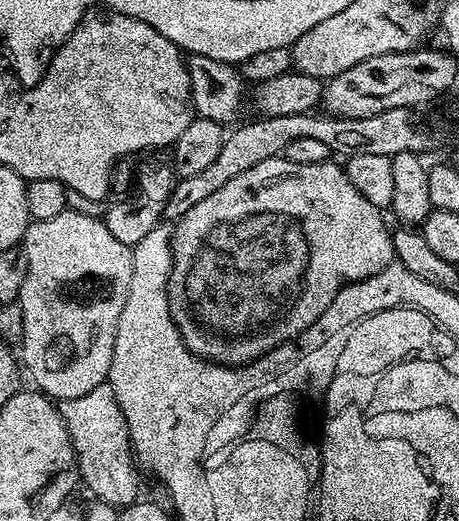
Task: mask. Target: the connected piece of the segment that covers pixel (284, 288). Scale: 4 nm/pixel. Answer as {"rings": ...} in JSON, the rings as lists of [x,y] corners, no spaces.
{"rings":[[[283,156],[263,160],[254,168],[227,181],[206,200],[199,201],[175,223],[172,231],[172,271],[168,277],[168,307],[181,340],[192,354],[207,362],[216,362],[219,366],[246,366],[249,362],[256,362],[262,355],[270,353],[283,342],[292,341],[306,328],[310,328],[310,324],[314,324],[314,320],[318,320],[318,316],[330,308],[330,300],[334,300],[334,296],[346,283],[366,280],[366,276],[382,272],[382,268],[394,261],[392,230],[380,215],[383,214],[381,207],[370,204],[370,200],[366,200],[366,196],[362,196],[362,192],[350,184],[347,169],[335,161],[294,164]]]}

